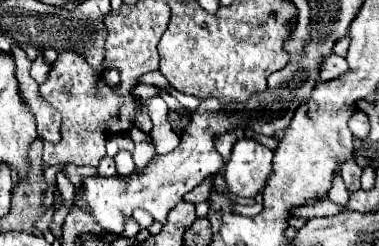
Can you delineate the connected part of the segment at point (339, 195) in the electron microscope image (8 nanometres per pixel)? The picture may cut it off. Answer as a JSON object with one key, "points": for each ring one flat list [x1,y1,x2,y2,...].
{"points":[[338,173,334,177,332,192,328,194,328,200,334,202,334,204,338,204,338,206,342,206,342,208,346,208,348,206,348,196,350,196,350,192,346,190,343,179]]}

